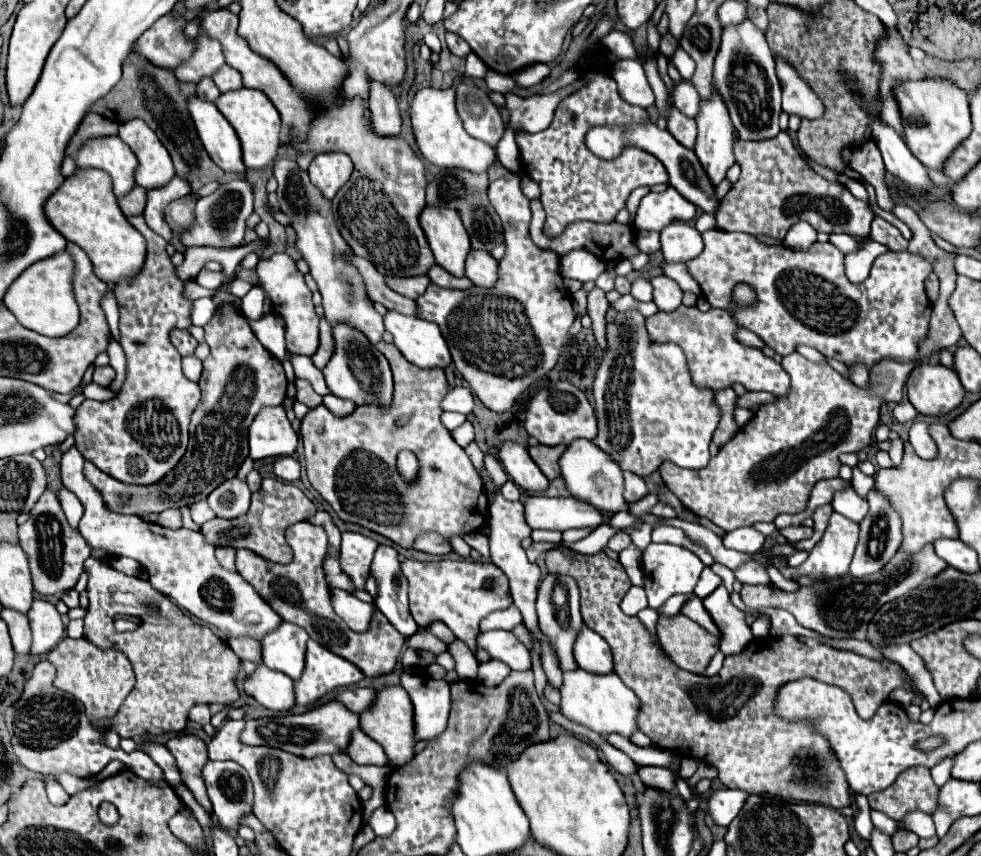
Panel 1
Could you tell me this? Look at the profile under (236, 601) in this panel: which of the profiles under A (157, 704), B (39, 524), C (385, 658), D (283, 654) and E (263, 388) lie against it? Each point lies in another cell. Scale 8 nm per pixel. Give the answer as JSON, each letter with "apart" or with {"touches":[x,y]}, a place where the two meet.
{"A":{"touches":[167,596]},"B":{"touches":[84,538]},"C":{"touches":[259,594]},"D":{"touches":[270,631]},"E":{"touches":[114,511]}}

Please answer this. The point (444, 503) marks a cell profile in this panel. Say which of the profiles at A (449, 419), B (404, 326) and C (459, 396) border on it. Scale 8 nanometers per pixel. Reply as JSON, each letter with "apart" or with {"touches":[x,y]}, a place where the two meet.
{"A":{"touches":[442,423]},"B":{"touches":[413,363]},"C":{"touches":[442,399]}}

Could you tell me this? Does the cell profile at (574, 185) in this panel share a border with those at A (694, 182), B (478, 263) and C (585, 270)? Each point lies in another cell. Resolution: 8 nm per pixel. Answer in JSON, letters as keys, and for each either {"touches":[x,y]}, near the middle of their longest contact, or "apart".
{"A":{"touches":[626,147]},"B":"apart","C":"apart"}

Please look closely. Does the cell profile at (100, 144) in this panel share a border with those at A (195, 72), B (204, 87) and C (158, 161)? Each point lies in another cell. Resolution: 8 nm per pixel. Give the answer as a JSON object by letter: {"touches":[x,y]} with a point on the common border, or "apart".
{"A":"apart","B":"apart","C":{"touches":[134,156]}}

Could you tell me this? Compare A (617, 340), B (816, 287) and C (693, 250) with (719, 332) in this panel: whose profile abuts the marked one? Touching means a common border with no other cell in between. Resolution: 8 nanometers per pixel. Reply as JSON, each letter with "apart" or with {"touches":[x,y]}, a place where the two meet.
{"A":{"touches":[683,353]},"B":{"touches":[730,312]},"C":"apart"}

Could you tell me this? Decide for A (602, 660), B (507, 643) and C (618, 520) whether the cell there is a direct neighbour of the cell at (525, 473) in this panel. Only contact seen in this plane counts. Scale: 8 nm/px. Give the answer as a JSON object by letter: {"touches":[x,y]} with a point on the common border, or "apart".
{"A":"apart","B":"apart","C":"apart"}

